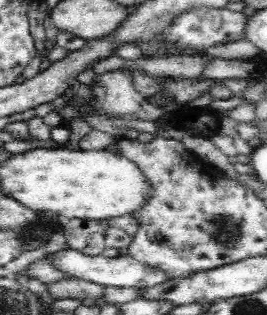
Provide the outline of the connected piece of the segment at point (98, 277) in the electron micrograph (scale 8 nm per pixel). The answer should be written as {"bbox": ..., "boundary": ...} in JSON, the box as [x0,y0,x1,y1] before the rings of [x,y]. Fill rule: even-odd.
{"bbox":[54,248,165,289],"boundary":[[[68,248],[60,250],[60,253],[54,253],[54,263],[60,271],[70,273],[76,279],[83,279],[87,282],[97,283],[99,286],[108,285],[108,287],[136,287],[136,289],[151,288],[161,284],[165,279],[165,273],[162,270],[148,268],[130,254],[107,258],[102,254],[95,256],[84,255],[80,251]]]}

